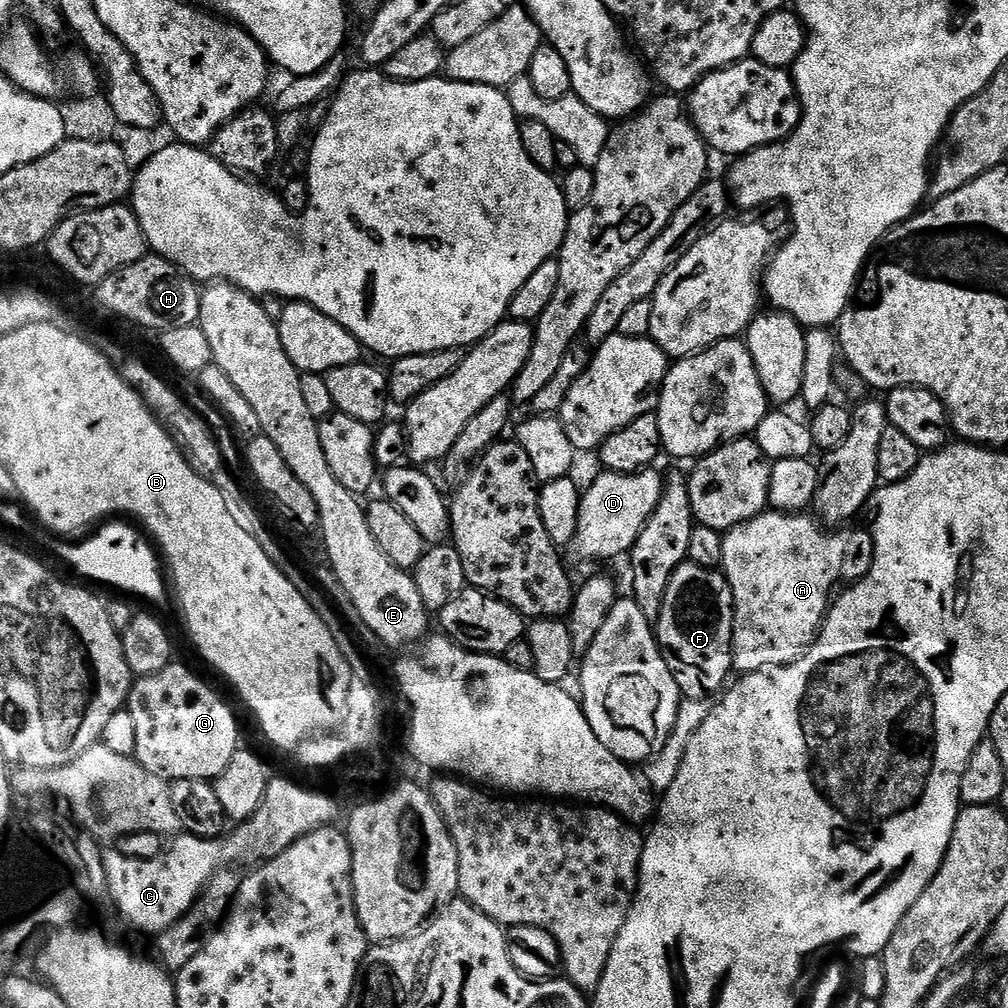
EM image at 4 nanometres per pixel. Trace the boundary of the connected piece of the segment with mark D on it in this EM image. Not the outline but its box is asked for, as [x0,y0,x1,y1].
[574,470,665,560]

